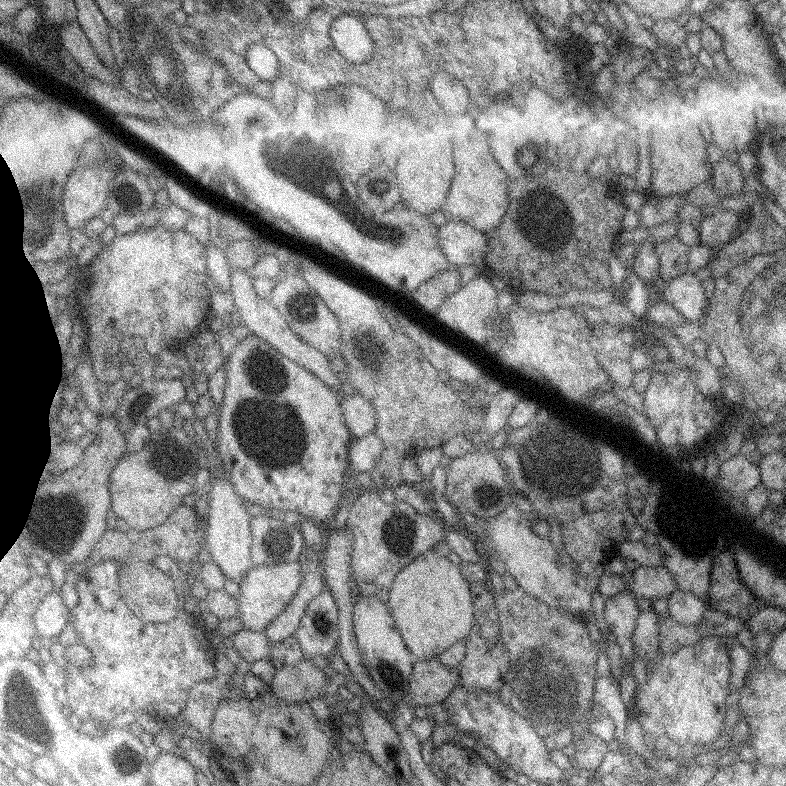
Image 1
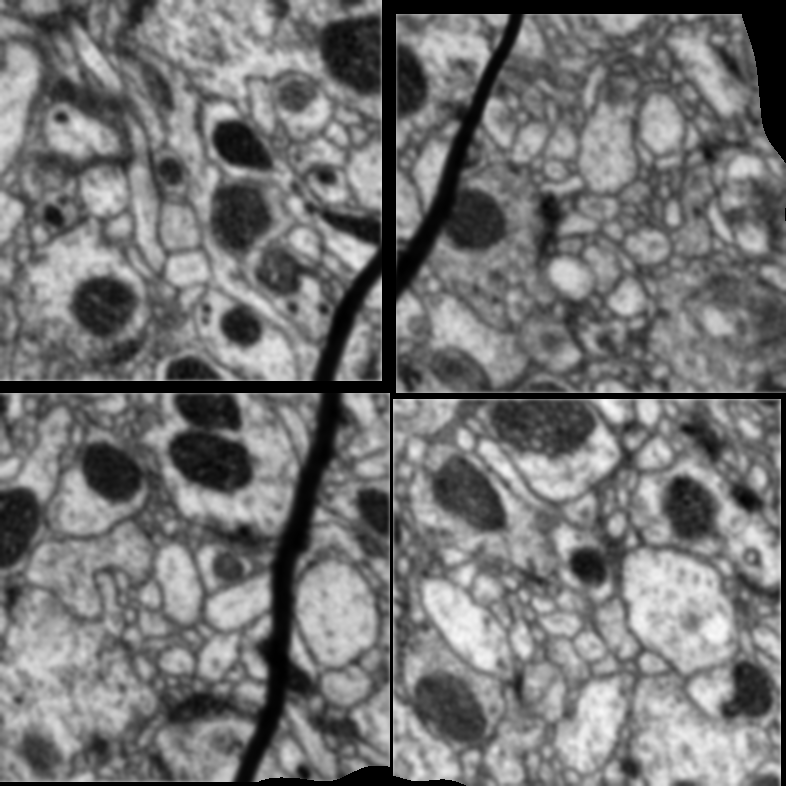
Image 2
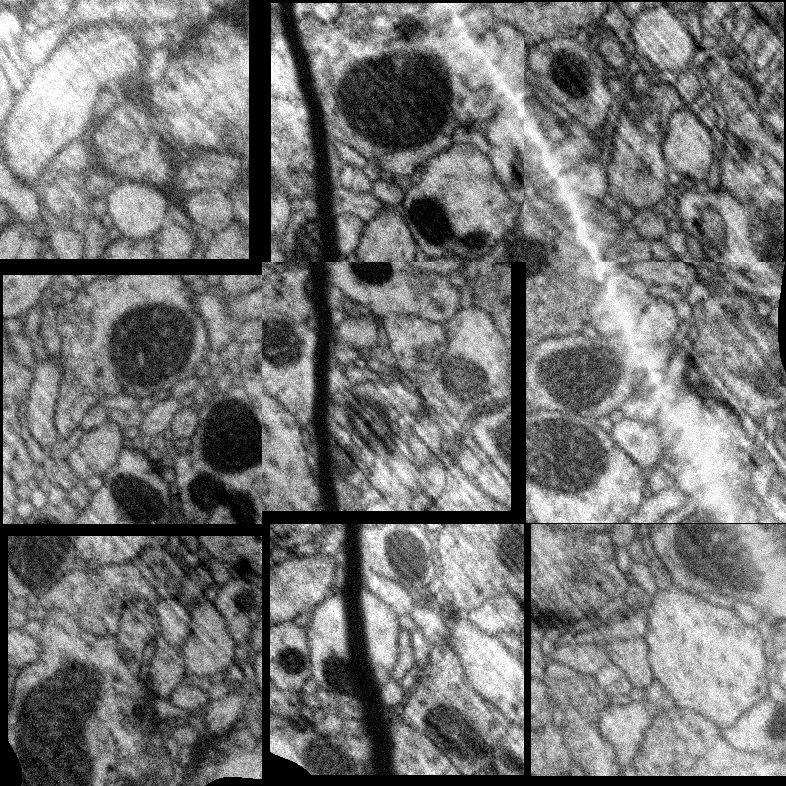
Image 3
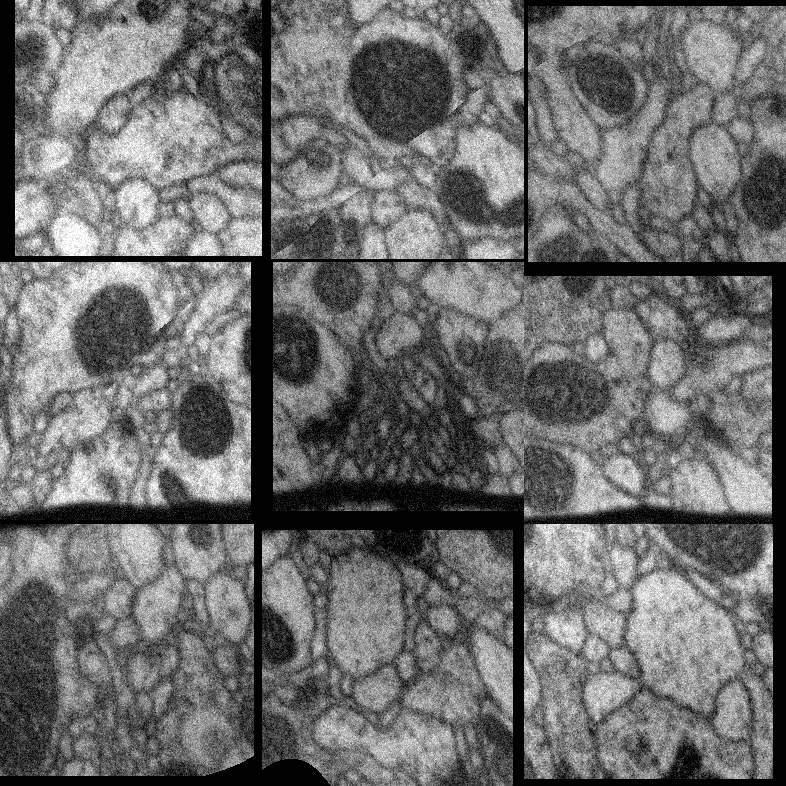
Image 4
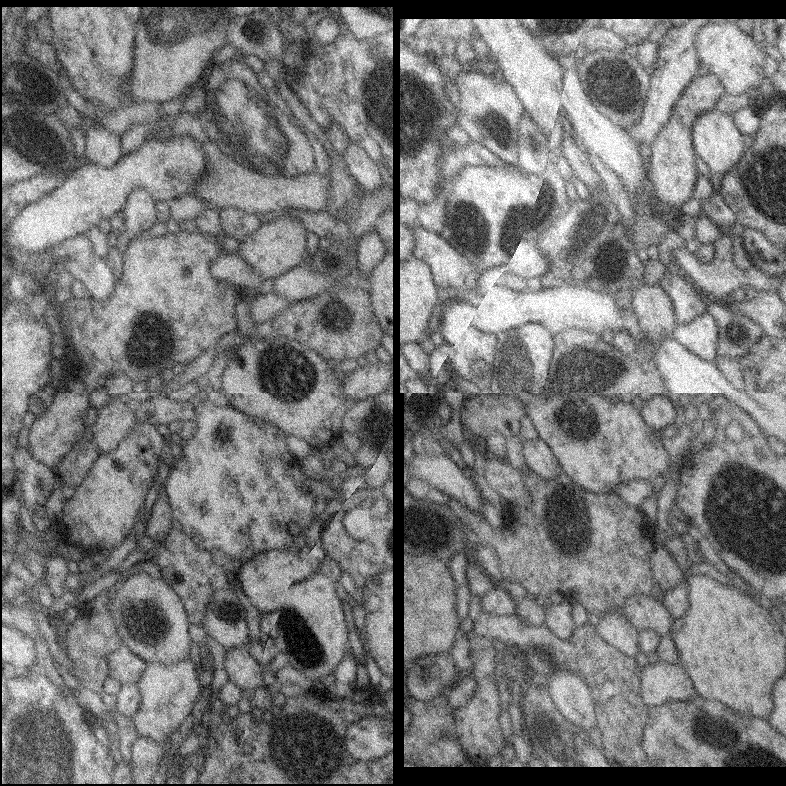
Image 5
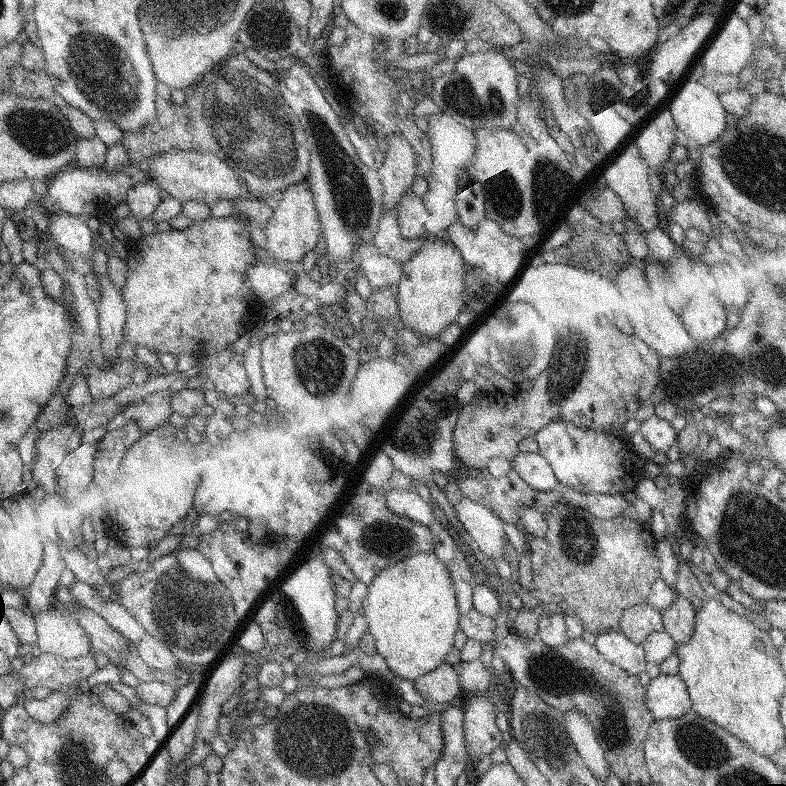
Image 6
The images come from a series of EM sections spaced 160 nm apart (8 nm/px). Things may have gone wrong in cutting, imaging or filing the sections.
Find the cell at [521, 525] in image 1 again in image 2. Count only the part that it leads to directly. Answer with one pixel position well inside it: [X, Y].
[472, 631]

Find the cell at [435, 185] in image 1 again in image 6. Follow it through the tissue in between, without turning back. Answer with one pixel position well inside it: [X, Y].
[432, 291]

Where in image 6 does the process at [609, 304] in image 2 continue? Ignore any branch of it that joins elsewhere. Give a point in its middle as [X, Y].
[705, 318]

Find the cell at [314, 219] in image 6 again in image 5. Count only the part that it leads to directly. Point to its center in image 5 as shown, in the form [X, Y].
[277, 248]

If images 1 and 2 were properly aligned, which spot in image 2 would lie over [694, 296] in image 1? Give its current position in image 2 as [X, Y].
[626, 299]

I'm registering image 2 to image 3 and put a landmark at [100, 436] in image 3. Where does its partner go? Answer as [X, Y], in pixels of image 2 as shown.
[76, 403]

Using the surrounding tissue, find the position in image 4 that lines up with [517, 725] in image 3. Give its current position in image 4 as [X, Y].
[500, 709]

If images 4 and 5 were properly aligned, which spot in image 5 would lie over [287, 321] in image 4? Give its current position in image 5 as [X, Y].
[272, 352]

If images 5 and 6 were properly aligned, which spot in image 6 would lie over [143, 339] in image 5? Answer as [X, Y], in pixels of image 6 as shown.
[140, 338]

